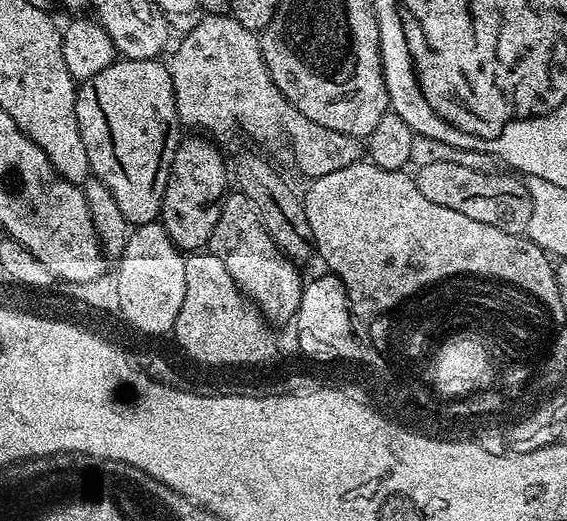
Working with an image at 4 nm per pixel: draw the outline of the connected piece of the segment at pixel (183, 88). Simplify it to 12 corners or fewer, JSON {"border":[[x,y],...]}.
{"border":[[201,15],[167,65],[181,125],[283,135],[312,180],[359,137],[281,94],[259,35]]}

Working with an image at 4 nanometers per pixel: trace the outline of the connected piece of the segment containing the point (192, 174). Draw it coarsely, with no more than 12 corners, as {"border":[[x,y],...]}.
{"border":[[181,139],[159,219],[181,250],[218,226],[230,184],[213,141]]}

